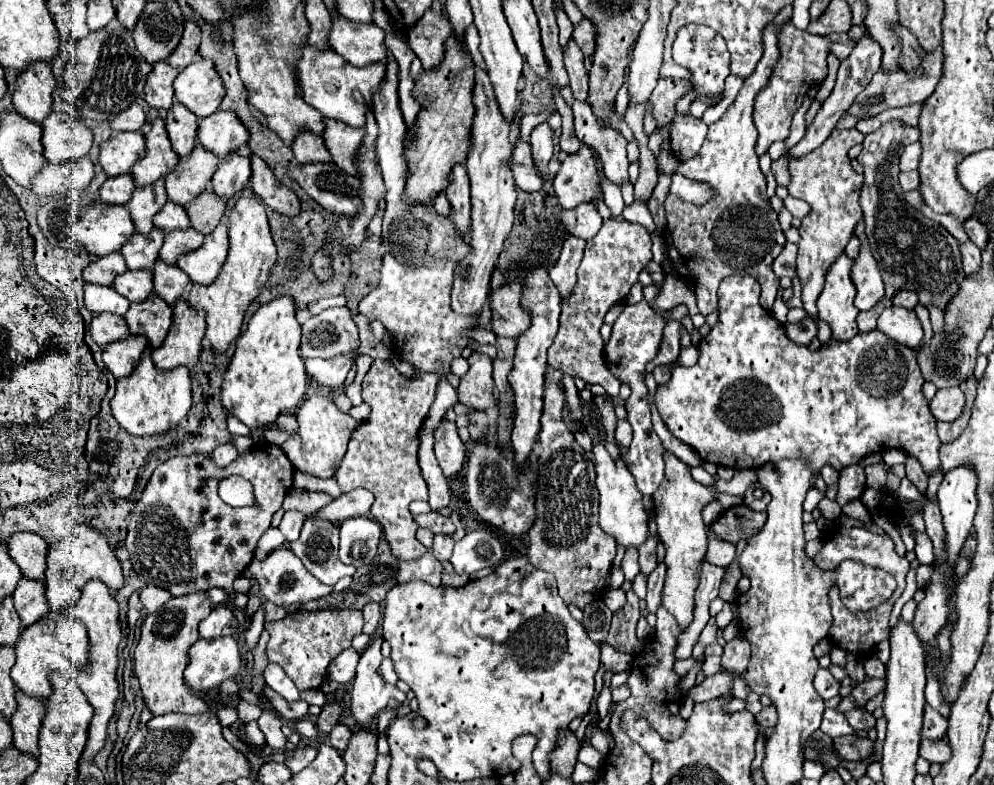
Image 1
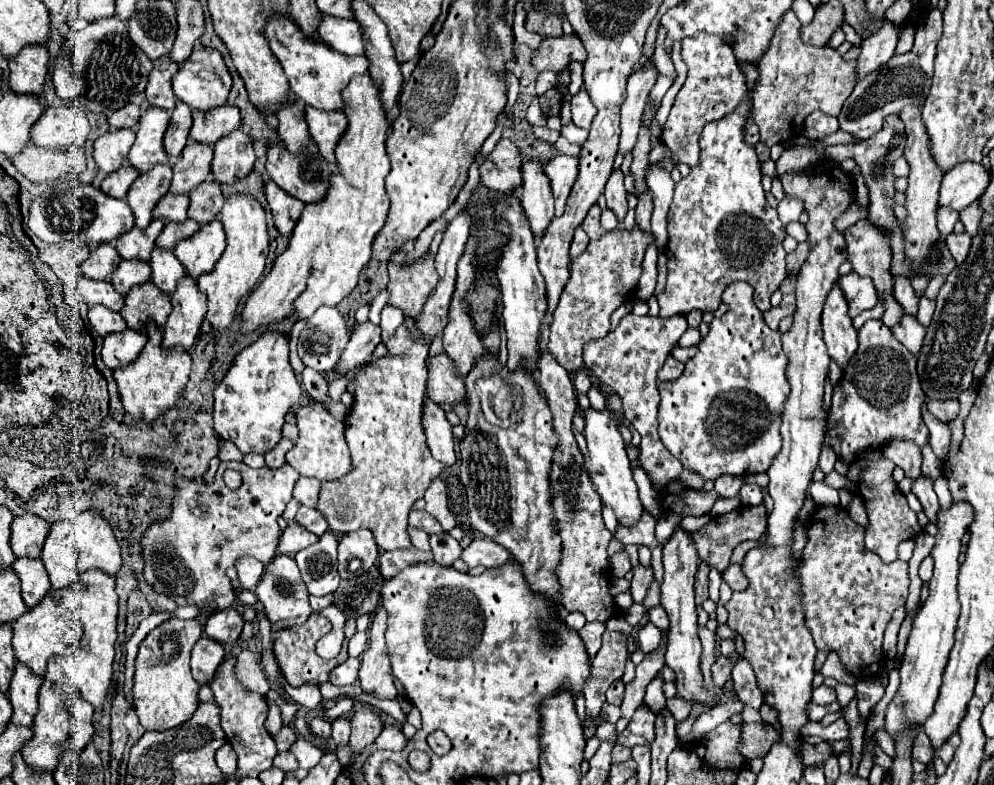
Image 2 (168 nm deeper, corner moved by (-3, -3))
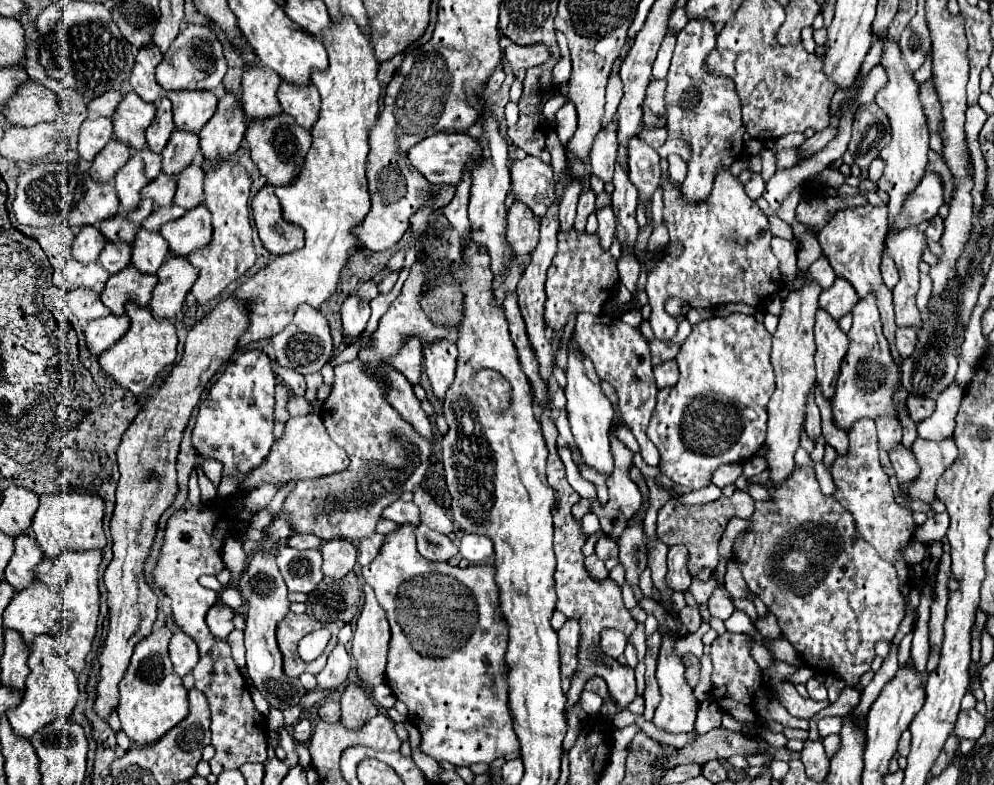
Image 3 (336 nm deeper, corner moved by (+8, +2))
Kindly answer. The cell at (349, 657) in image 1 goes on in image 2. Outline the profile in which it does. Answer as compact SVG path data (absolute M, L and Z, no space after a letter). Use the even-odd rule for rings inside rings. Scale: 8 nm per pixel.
M348 657L344 663L340 663L332 673L330 673L330 683L344 687L344 685L354 685L358 681L358 667L360 661L356 657Z

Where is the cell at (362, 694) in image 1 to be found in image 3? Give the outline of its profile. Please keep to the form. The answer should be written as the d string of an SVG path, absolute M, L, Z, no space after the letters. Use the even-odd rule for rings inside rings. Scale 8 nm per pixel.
M363 586L363 594L365 594L365 604L363 610L359 614L359 620L355 624L355 634L351 640L351 652L355 658L355 668L357 668L357 676L361 682L365 682L367 686L377 686L385 682L385 662L387 662L387 648L389 648L389 624L385 618L383 608L377 604L375 594L371 590L371 586Z

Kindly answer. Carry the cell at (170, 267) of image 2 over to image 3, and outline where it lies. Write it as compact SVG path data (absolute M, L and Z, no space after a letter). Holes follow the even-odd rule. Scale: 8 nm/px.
M139 230L137 242L133 244L131 262L145 274L157 274L165 258L169 256L169 246L161 234L151 234L149 230Z

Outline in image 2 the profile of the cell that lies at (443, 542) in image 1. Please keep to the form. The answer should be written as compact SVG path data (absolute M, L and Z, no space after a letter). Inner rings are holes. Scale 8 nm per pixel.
M448 533L430 535L430 547L432 547L434 561L440 565L452 565L462 555L460 543L452 539Z

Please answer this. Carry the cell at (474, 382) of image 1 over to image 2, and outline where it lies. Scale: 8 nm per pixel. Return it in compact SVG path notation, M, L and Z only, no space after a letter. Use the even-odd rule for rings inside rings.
M440 353L428 361L428 397L434 403L464 403L464 379L456 373L452 361Z

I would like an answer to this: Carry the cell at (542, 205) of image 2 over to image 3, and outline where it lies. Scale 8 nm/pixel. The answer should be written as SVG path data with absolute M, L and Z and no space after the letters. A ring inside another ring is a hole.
M513 202L509 206L509 236L511 248L515 248L515 256L531 254L531 250L539 242L539 218L531 212L523 202Z

